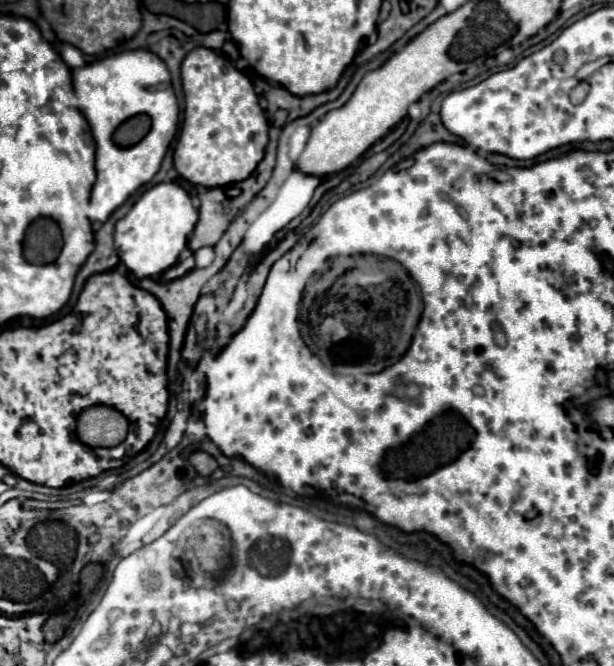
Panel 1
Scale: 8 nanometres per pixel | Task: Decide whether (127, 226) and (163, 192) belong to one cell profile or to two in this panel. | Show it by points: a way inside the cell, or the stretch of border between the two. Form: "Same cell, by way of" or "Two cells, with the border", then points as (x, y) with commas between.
Same cell, by way of (148, 203)

